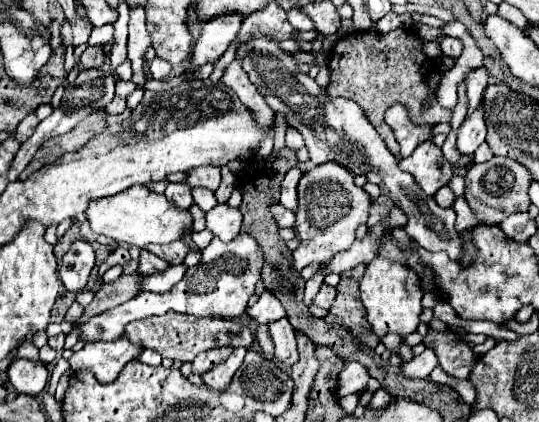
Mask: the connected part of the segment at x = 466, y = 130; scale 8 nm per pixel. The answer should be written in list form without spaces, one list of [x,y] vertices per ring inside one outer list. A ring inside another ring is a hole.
[[[478,106],[458,128],[458,150],[460,150],[460,154],[474,154],[474,150],[484,140],[486,140],[484,110],[480,110],[480,106]]]

